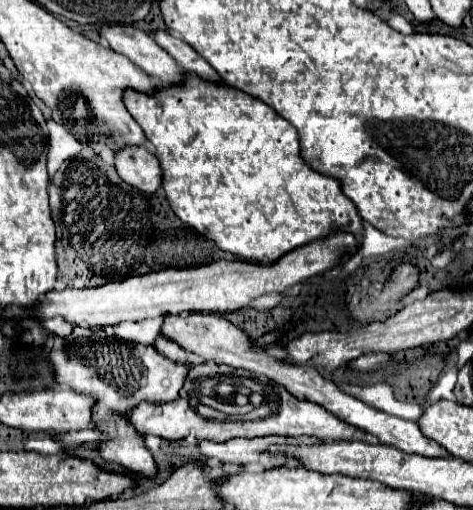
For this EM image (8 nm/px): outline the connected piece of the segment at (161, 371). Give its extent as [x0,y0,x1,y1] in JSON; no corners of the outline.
[46,328,190,478]

